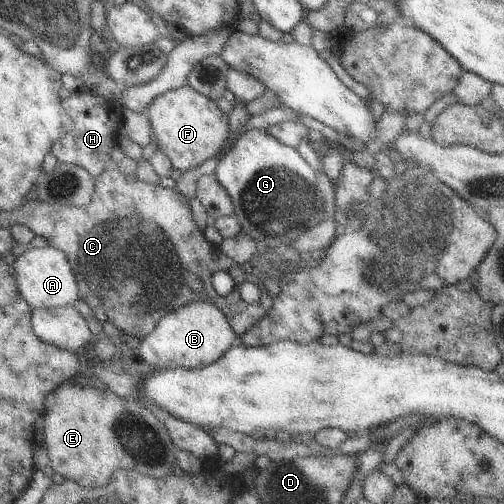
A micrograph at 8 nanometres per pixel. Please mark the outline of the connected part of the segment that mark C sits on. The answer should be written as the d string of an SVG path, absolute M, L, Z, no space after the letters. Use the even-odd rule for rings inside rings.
M110 166L95 178L95 191L87 207L53 205L42 199L26 201L17 209L6 212L6 228L9 229L12 225L27 226L36 236L45 238L50 246L66 253L79 284L79 298L91 307L103 307L109 313L109 320L140 342L149 336L167 314L200 300L219 308L240 338L273 309L274 296L270 295L262 278L246 273L222 249L210 243L204 235L203 224L196 219L192 220L192 214L188 199L177 188L146 184L137 174L126 176ZM216 272L227 272L236 282L227 296L218 295L212 288L212 275ZM245 280L253 282L260 289L262 296L257 303L248 304L240 297L238 285ZM194 282L200 282L202 288L194 290Z

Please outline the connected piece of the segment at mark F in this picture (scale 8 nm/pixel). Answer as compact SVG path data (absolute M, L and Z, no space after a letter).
M188 83L158 95L147 108L153 140L171 160L176 174L192 170L218 155L229 140L229 116L213 100L196 92Z

